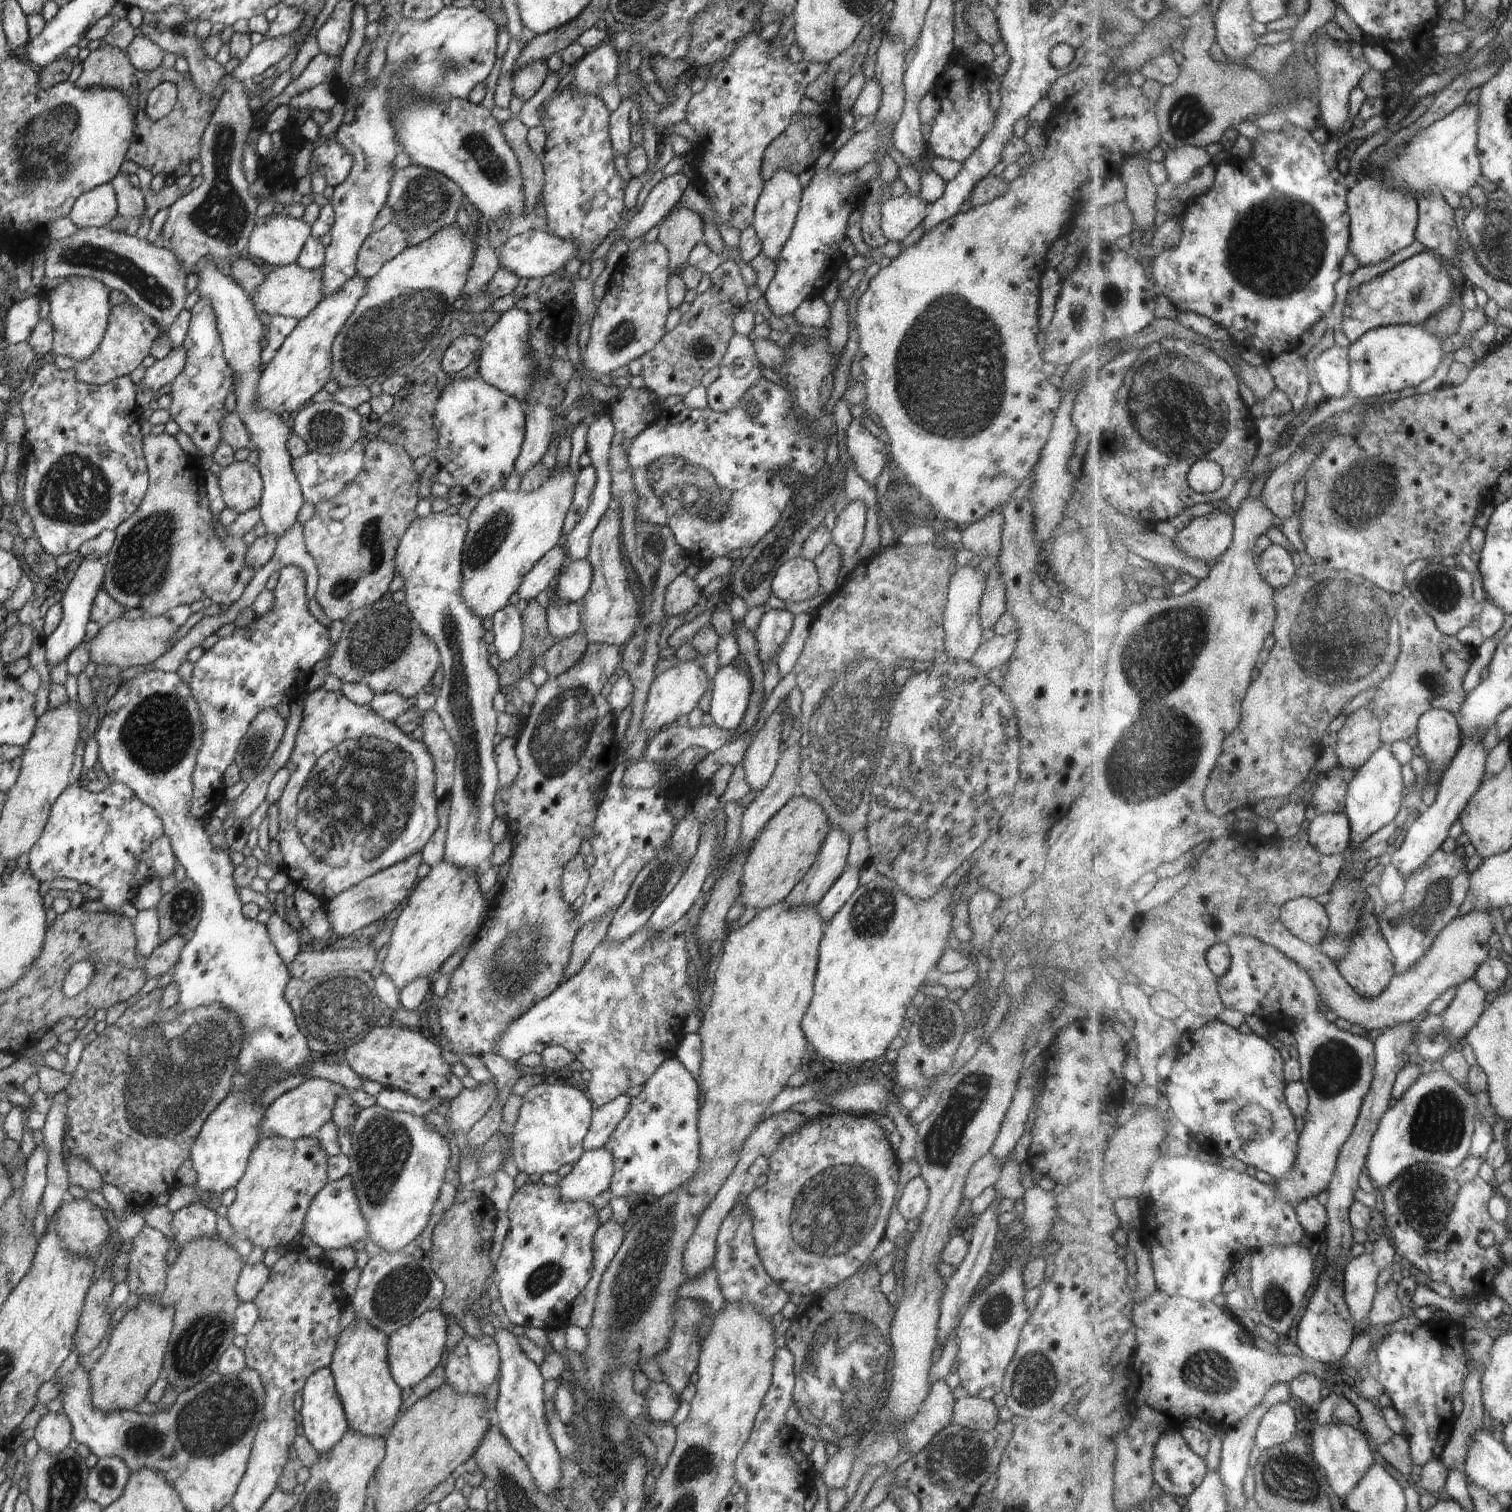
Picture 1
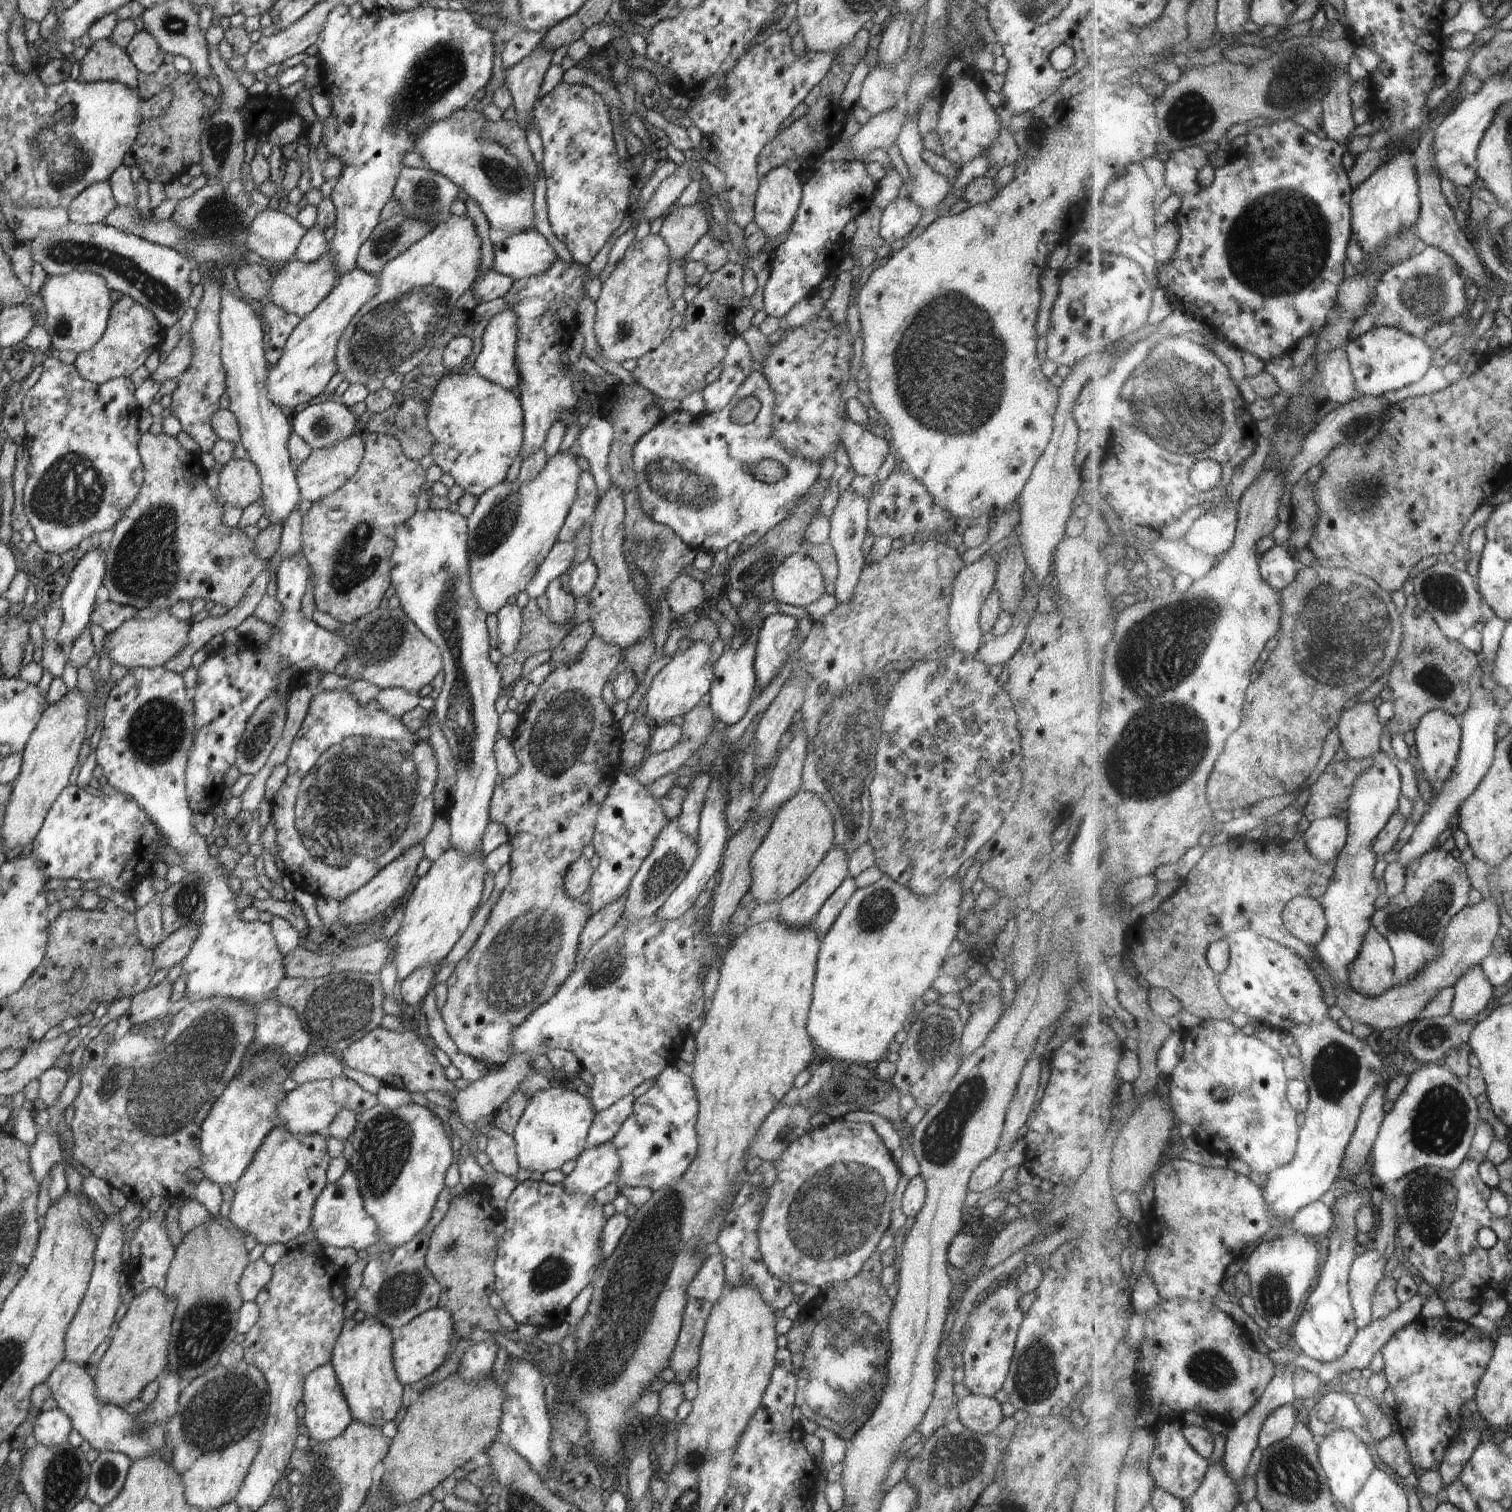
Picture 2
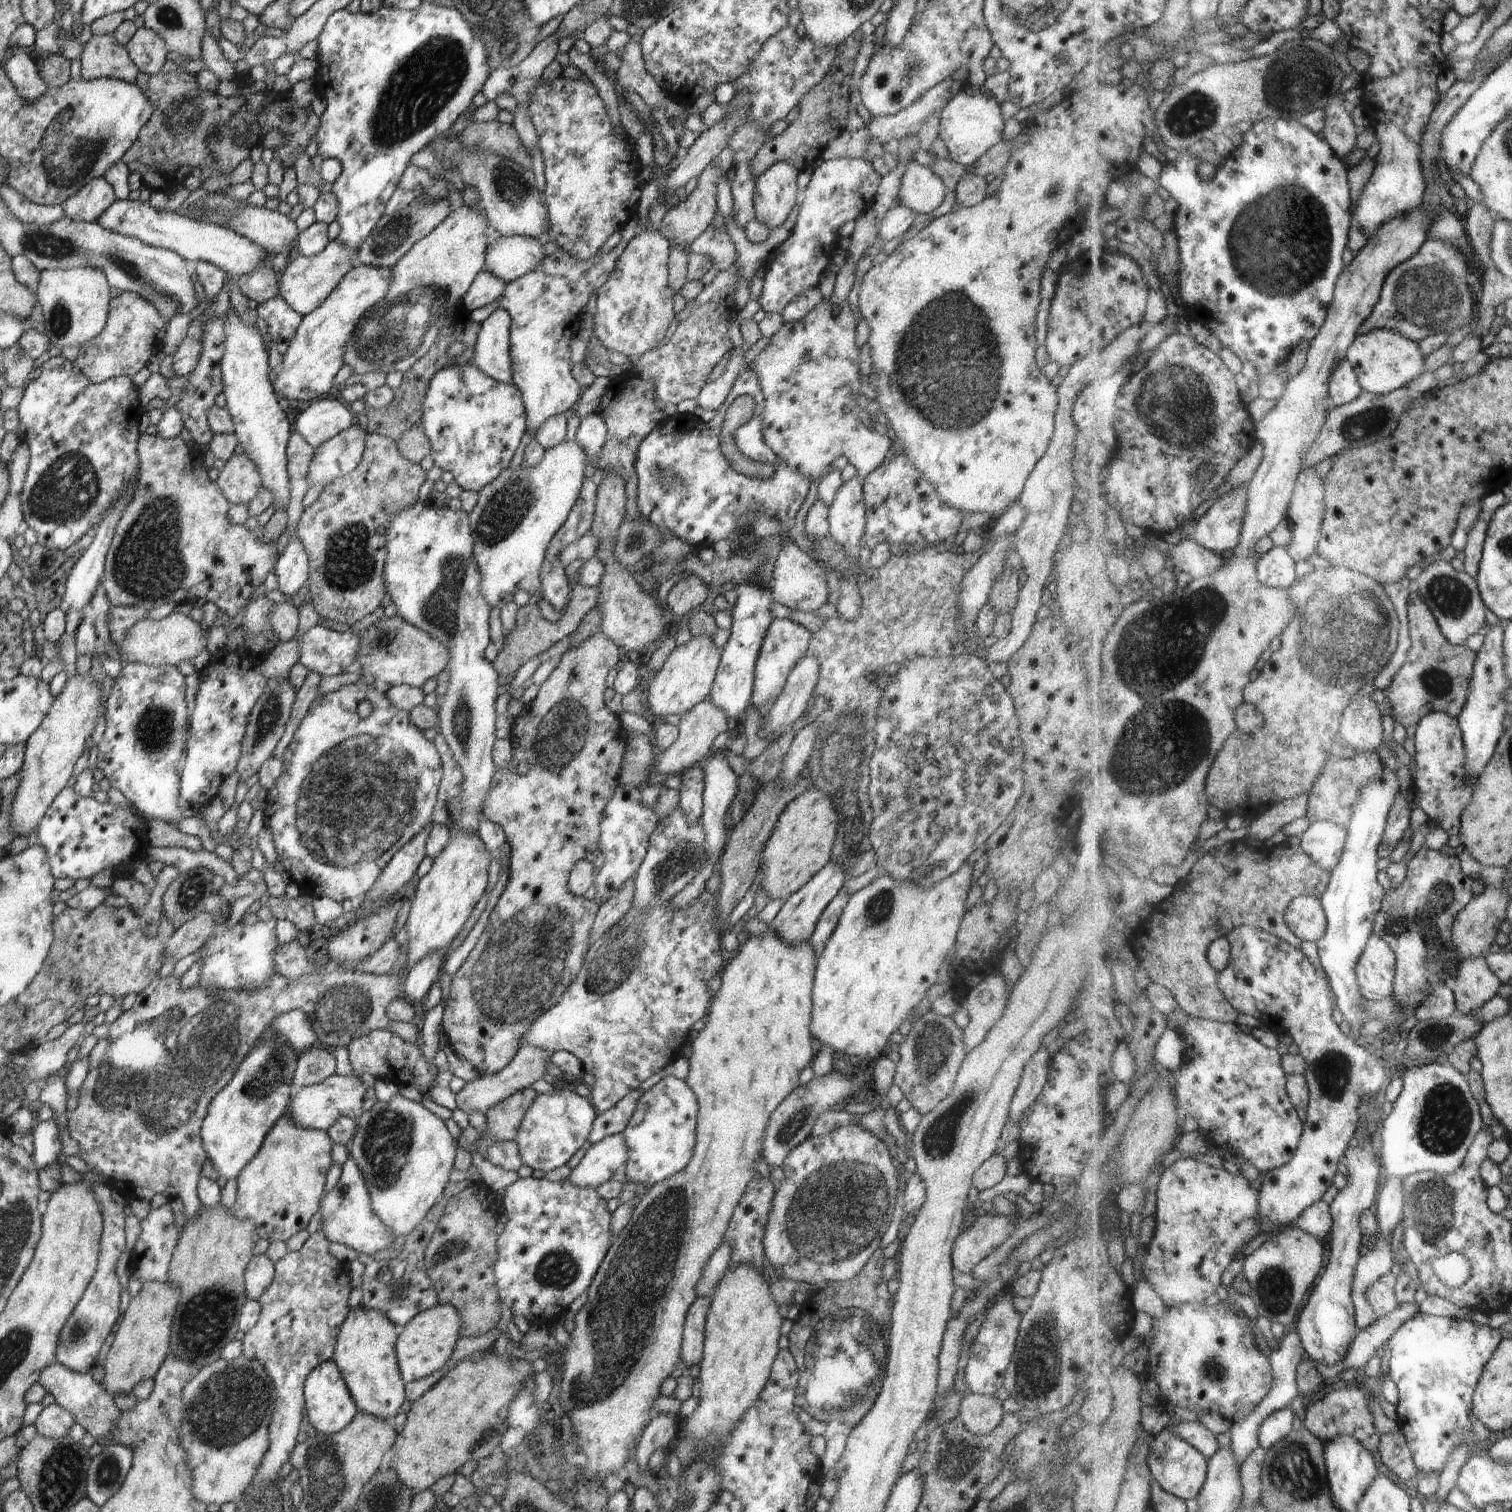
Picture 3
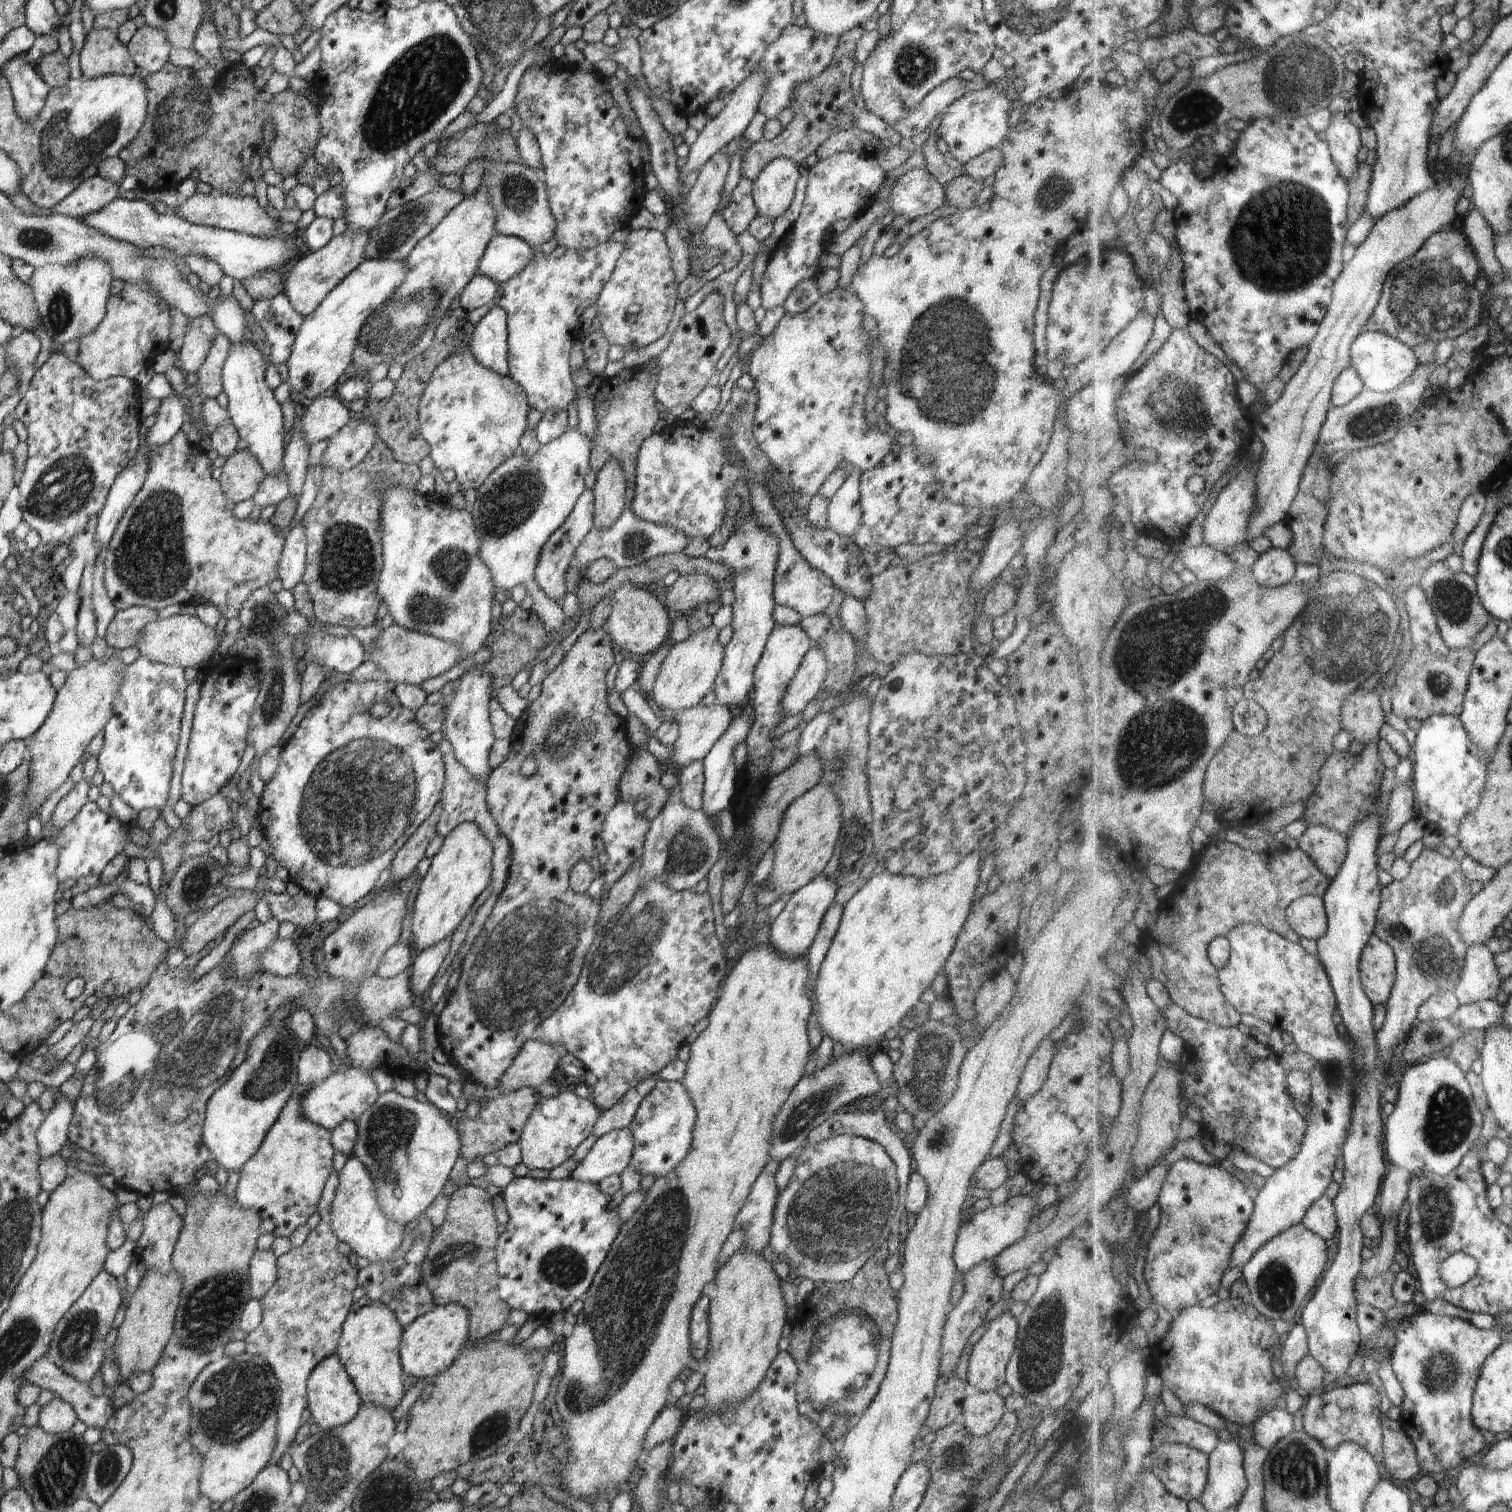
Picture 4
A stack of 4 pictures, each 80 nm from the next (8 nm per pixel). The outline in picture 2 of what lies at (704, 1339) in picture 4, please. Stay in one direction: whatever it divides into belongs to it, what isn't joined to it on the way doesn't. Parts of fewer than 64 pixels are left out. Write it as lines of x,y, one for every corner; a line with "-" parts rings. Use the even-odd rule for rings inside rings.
687,1298
682,1313
680,1334
669,1362
670,1368
676,1372
674,1381
681,1385
689,1379
690,1372
696,1370
698,1366
706,1319
712,1305
710,1301
704,1299

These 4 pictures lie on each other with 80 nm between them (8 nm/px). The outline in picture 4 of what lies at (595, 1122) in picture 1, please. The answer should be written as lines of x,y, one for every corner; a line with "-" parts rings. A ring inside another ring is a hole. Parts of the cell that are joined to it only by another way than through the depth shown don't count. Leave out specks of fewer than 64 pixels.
652,1075
644,1079
638,1086
628,1090
611,1109
602,1111
592,1134
599,1139
602,1135
608,1134
613,1130
628,1127
640,1103
652,1092
658,1079
660,1079
658,1075

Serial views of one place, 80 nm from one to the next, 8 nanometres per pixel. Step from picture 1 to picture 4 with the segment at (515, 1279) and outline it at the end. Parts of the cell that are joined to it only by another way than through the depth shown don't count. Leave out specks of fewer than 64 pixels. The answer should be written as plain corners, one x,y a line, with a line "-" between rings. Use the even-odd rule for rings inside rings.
571,1176
554,1180
514,1177
502,1191
509,1221
495,1248
499,1297
511,1308
524,1310
529,1316
566,1312
576,1300
584,1299
594,1275
618,1236
622,1222
617,1199
604,1194
598,1184
582,1182

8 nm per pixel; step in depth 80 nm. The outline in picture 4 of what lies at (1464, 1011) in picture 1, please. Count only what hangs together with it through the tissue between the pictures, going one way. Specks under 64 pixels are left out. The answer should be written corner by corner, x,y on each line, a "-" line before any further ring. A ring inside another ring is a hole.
1485,943
1475,944
1469,947
1467,968
1455,993
1462,1005
1494,999
1501,992
1504,981
1496,962
1496,954

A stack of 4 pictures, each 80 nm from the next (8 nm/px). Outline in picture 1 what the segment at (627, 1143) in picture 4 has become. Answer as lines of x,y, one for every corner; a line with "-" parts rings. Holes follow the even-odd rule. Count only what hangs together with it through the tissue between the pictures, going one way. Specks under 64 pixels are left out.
606,1147
585,1150
557,1188
565,1201
590,1202
609,1188
613,1172
613,1158

